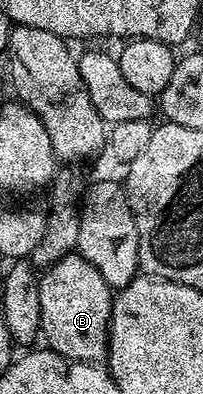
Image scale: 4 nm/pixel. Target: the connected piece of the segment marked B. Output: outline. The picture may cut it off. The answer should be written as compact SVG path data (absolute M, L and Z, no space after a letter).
M74 252L48 267L39 278L41 338L50 350L71 362L101 364L109 356L109 321L113 315L114 291L99 276L99 270Z

